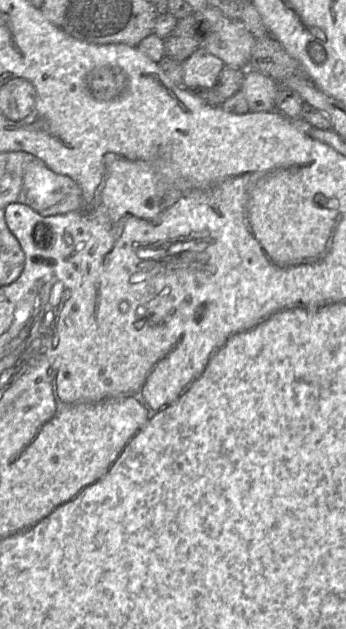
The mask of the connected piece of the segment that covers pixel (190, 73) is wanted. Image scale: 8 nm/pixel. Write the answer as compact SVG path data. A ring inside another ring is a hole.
M198 49L182 62L182 66L185 88L213 88L225 64L217 56Z

